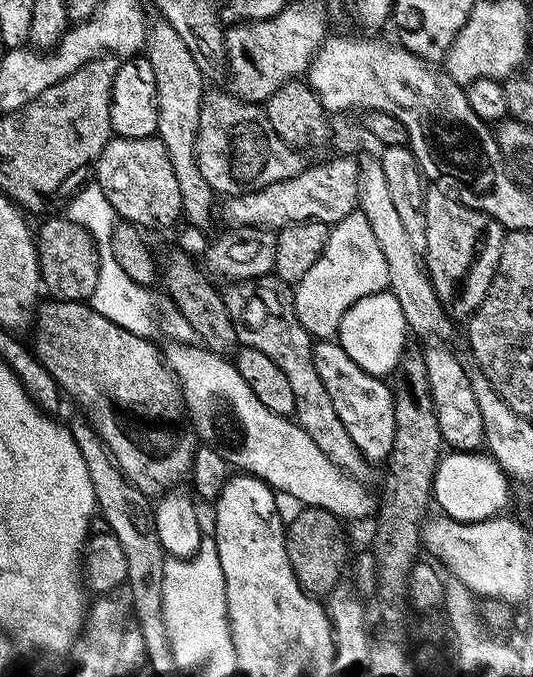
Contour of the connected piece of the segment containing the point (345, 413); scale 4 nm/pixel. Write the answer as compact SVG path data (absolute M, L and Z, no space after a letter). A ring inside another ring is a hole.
M335 339L313 343L312 357L314 370L318 370L318 378L322 378L322 386L330 393L334 402L334 410L338 410L338 418L342 418L342 426L346 426L347 434L354 440L354 445L361 451L366 460L371 462L387 461L392 452L394 442L394 402L393 389L388 388L383 379L358 366L346 354L346 350Z

